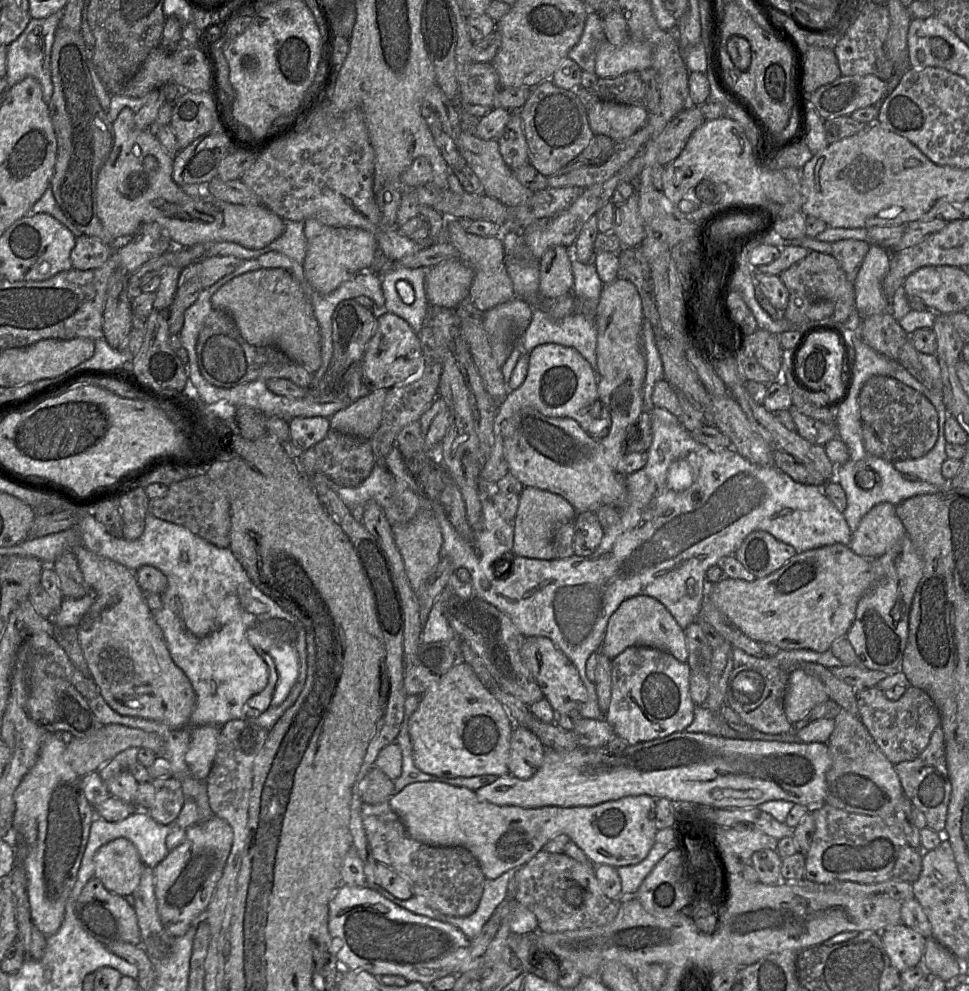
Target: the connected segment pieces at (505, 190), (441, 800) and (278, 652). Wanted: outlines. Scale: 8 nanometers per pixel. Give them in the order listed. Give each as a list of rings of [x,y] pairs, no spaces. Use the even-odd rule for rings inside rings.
[[[463,130],[457,146],[463,158],[480,179],[484,194],[499,200],[506,206],[517,206],[524,203],[534,192],[523,186],[513,175],[512,170],[506,165],[497,139],[482,139],[476,134]]]
[[[415,782],[392,795],[388,803],[411,838],[429,846],[466,848],[477,859],[487,879],[495,879],[510,869],[521,867],[541,851],[550,838],[558,834],[566,834],[594,865],[607,864],[617,868],[637,864],[645,859],[654,846],[658,831],[653,816],[655,798],[649,795],[627,796],[594,806],[523,808],[498,806],[481,800],[474,791],[465,787],[441,782]]]
[[[296,640],[293,644],[272,648],[271,654],[278,674],[270,705],[278,706],[286,699],[298,678],[300,660]]]

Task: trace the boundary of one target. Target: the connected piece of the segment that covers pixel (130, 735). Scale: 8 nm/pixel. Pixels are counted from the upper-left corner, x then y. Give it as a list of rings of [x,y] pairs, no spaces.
[[[120,724],[102,725],[92,734],[81,738],[73,738],[67,745],[64,760],[70,765],[74,772],[81,778],[97,772],[118,753],[132,748],[149,749],[157,755],[163,755],[164,741],[154,732],[145,732],[138,728],[131,728]]]

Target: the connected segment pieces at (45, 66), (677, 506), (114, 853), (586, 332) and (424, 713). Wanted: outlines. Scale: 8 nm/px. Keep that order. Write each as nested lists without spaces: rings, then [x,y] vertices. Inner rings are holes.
[[[63,9],[46,18],[31,18],[25,30],[7,47],[7,72],[5,76],[7,87],[5,92],[26,77],[33,77],[41,85],[44,102],[46,104],[50,102],[53,94],[50,67],[51,52],[62,15]]]
[[[645,318],[641,329],[641,347],[646,360],[642,411],[651,413],[653,434],[647,451],[648,460],[643,468],[627,476],[627,499],[620,517],[614,525],[604,530],[598,548],[589,556],[572,555],[565,559],[542,560],[516,555],[513,551],[513,525],[500,516],[489,494],[484,495],[481,501],[482,531],[490,531],[489,537],[464,539],[456,532],[438,502],[412,490],[402,492],[398,501],[394,477],[377,461],[370,475],[357,486],[337,485],[323,473],[307,475],[311,477],[313,486],[327,485],[332,489],[360,520],[362,509],[368,501],[375,501],[384,510],[391,526],[410,521],[419,511],[431,512],[442,533],[441,558],[447,558],[454,569],[465,568],[470,573],[473,593],[506,614],[525,637],[542,636],[550,639],[574,664],[588,694],[586,703],[580,709],[583,718],[605,719],[605,713],[599,707],[595,683],[587,677],[586,662],[592,653],[600,650],[608,620],[624,600],[637,595],[655,598],[685,630],[700,617],[702,599],[707,591],[706,571],[724,557],[735,555],[744,539],[753,531],[770,533],[777,540],[792,546],[797,554],[837,543],[849,545],[852,535],[844,513],[835,507],[822,487],[796,482],[774,467],[755,465],[732,447],[711,448],[698,443],[680,424],[678,417],[663,408],[654,407],[654,386],[664,379],[664,373],[651,323]],[[467,548],[476,548],[474,564],[464,564]]]
[[[118,838],[102,846],[94,856],[95,878],[116,895],[131,896],[140,884],[144,863],[135,845]]]
[[[533,309],[532,319],[524,335],[521,337],[521,354],[530,353],[542,344],[554,343],[576,349],[591,365],[597,374],[597,330],[594,317],[572,314],[564,319],[553,319],[540,309]]]
[[[458,661],[421,695],[417,708],[409,718],[408,731],[414,765],[423,773],[444,778],[508,775],[514,726],[508,711],[496,699],[491,689],[479,679],[468,664]]]

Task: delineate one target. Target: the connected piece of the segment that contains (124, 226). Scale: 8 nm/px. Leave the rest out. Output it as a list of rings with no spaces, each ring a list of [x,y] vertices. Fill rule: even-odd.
[[[125,107],[113,125],[113,147],[101,167],[96,182],[96,211],[104,229],[115,239],[113,247],[119,246],[134,236],[141,225],[147,222],[158,223],[169,236],[172,246],[189,247],[197,243],[234,242],[246,248],[260,249],[277,239],[285,230],[284,219],[270,211],[264,205],[241,205],[227,203],[209,194],[192,197],[187,195],[173,179],[174,157],[171,156],[156,135],[149,129],[139,129],[134,121],[135,113]],[[152,155],[158,160],[158,169],[148,171],[144,167],[144,158]]]

